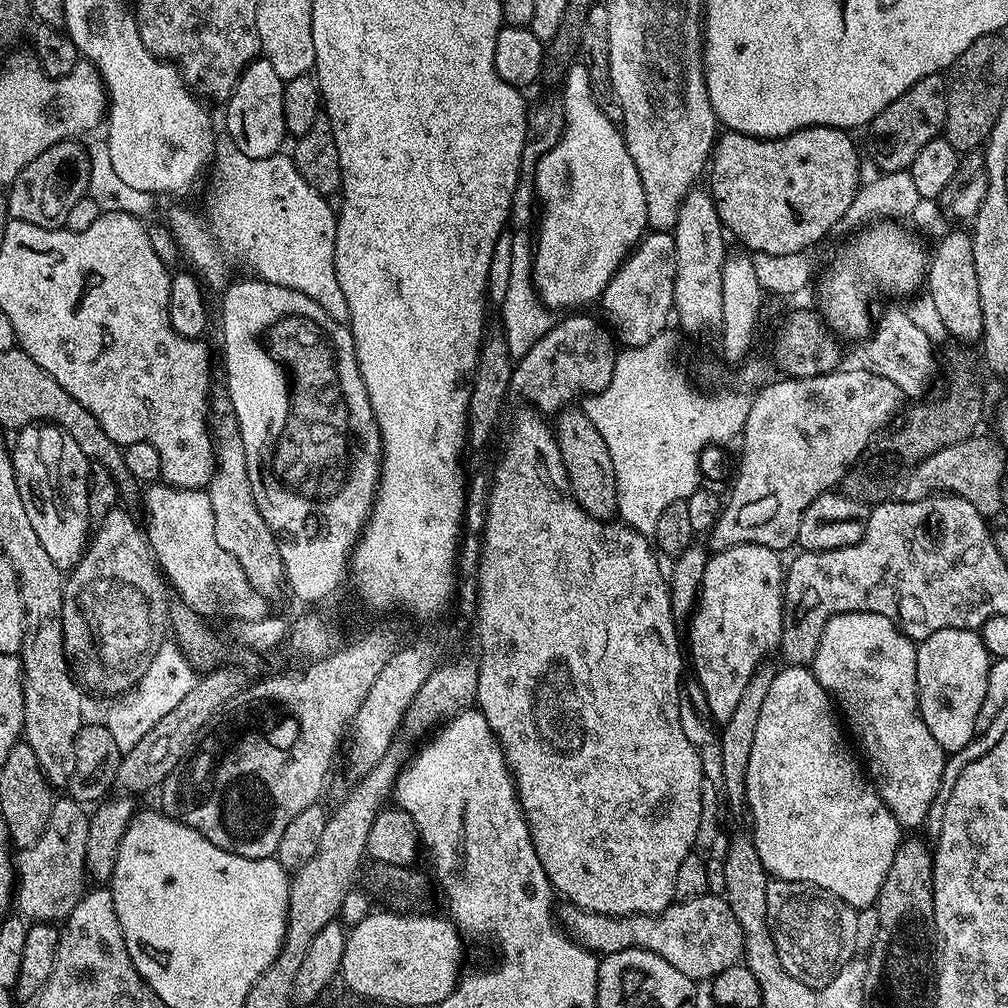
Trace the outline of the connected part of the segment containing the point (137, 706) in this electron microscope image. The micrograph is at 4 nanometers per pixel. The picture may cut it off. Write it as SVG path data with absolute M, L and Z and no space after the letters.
M166 638L151 659L150 666L136 685L136 689L129 693L130 698L123 697L124 700L114 705L109 710L107 718L104 718L104 725L112 734L120 752L122 754L130 752L160 719L176 708L177 704L190 693L197 679L197 671L185 658L175 639Z

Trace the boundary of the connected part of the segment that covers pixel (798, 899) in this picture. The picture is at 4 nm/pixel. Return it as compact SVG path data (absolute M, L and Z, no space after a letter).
M772 878L766 886L766 918L774 946L778 946L778 958L798 982L817 990L857 955L856 913L857 909L842 902L842 898L813 884Z

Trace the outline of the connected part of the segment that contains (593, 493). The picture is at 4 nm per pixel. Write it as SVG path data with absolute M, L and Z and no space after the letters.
M580 406L563 409L555 420L554 435L558 450L562 454L562 462L566 466L572 497L578 502L578 506L582 506L582 510L586 510L586 514L590 514L595 520L611 521L617 515L614 462L610 462L610 450L606 450L606 442L602 434L598 434L598 426L590 422L590 418Z

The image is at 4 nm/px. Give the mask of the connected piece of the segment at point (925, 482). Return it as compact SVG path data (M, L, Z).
M974 434L969 440L946 446L938 450L938 454L930 454L930 458L907 469L905 476L908 477L900 488L899 499L905 504L913 504L925 500L927 496L951 494L966 498L966 502L970 502L978 514L992 518L1000 508L1000 479L1004 476L1005 449L995 439L987 440L980 435Z

